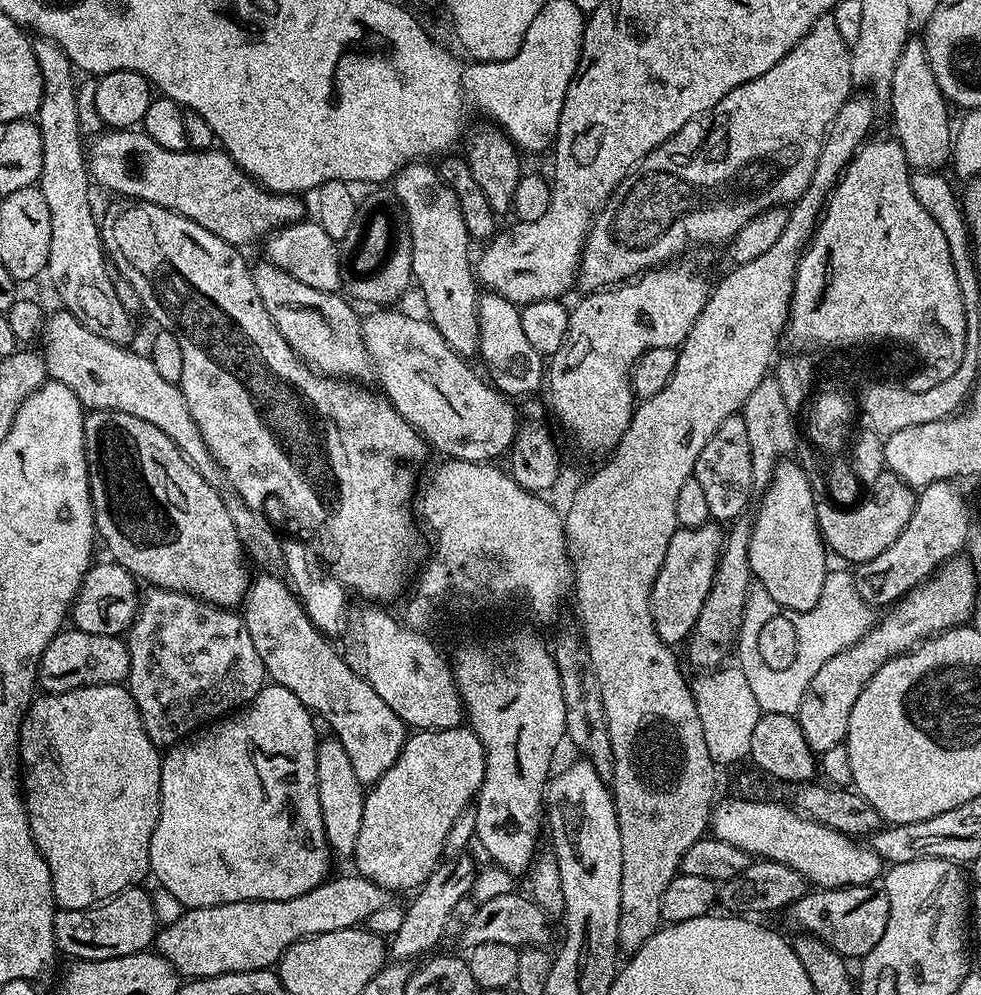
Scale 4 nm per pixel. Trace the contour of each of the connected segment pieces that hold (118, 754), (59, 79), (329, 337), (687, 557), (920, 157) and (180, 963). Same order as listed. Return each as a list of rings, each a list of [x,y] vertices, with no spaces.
[[[123,683],[86,686],[85,688],[75,688],[69,692],[40,694],[28,705],[24,720],[20,724],[20,742],[18,745],[18,764],[22,769],[22,795],[24,807],[28,810],[28,825],[32,831],[32,837],[50,870],[54,898],[60,908],[91,908],[103,901],[112,899],[119,892],[125,892],[127,888],[139,885],[140,879],[144,875],[146,877],[149,875],[150,842],[160,817],[161,759],[161,749],[157,748],[154,742],[150,742],[150,738],[142,726],[138,706]]]
[[[36,38],[32,40],[32,49],[34,50],[34,58],[38,58],[38,70],[44,79],[44,93],[42,94],[42,102],[40,103],[40,111],[38,113],[38,125],[40,133],[42,134],[42,174],[40,175],[38,187],[42,198],[46,198],[46,207],[50,210],[50,258],[48,259],[48,266],[46,269],[46,276],[52,279],[52,284],[56,287],[56,292],[60,295],[60,300],[63,307],[69,312],[79,324],[82,324],[90,330],[91,333],[98,334],[100,338],[106,338],[107,341],[112,341],[121,346],[129,345],[134,336],[134,318],[122,308],[118,297],[115,293],[115,286],[113,277],[108,277],[110,273],[109,263],[106,261],[106,253],[104,251],[104,241],[102,239],[101,225],[96,225],[96,216],[92,213],[92,200],[88,197],[88,184],[90,185],[90,177],[88,175],[88,165],[86,163],[86,144],[83,144],[82,133],[80,131],[80,123],[78,122],[78,108],[76,106],[76,93],[78,91],[77,81],[72,81],[74,69],[72,63],[63,50],[57,44],[53,44],[51,40],[43,38]]]
[[[261,262],[257,268],[255,265],[251,273],[258,298],[262,298],[262,306],[266,306],[282,338],[286,338],[305,364],[312,365],[325,376],[351,378],[356,382],[363,381],[367,372],[369,375],[368,351],[360,333],[361,317],[356,316],[351,308],[353,305],[343,295],[314,290],[314,286],[298,282],[298,278],[286,274],[286,270],[267,262]]]
[[[716,522],[697,528],[677,527],[674,538],[670,538],[670,546],[666,546],[666,558],[652,587],[652,617],[658,638],[669,646],[683,645],[692,635],[692,627],[710,594],[726,535],[725,529],[720,528],[723,527]]]
[[[910,38],[902,50],[898,66],[892,75],[892,124],[896,127],[895,139],[899,140],[908,159],[909,169],[940,170],[949,163],[954,143],[954,124],[948,121],[949,105],[930,70],[924,41]]]
[[[351,874],[329,879],[306,894],[289,900],[243,900],[229,904],[215,904],[209,908],[190,908],[184,910],[173,924],[163,925],[157,931],[154,948],[159,955],[166,957],[177,973],[184,978],[203,978],[221,976],[227,972],[253,972],[263,968],[271,969],[279,965],[280,955],[294,942],[305,940],[318,934],[330,934],[330,930],[346,930],[363,925],[379,910],[390,902],[387,888],[370,882],[365,876]]]

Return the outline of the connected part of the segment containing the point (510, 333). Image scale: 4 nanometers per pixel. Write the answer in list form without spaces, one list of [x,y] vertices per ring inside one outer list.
[[[483,293],[478,299],[479,318],[478,334],[480,335],[479,359],[484,359],[483,371],[487,379],[497,392],[503,392],[505,397],[516,398],[512,396],[528,396],[531,392],[536,392],[546,380],[546,360],[541,356],[538,350],[534,350],[534,345],[526,338],[526,333],[522,330],[522,318],[520,308],[511,303],[508,299],[502,298],[496,293]]]

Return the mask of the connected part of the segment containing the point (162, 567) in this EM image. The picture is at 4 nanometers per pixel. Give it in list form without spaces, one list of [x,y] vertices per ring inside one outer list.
[[[89,411],[84,418],[84,453],[88,463],[88,481],[90,482],[90,494],[92,495],[92,509],[96,519],[96,530],[102,544],[108,547],[108,552],[115,563],[122,565],[127,572],[131,572],[137,581],[149,580],[149,585],[157,588],[169,588],[175,592],[187,592],[204,601],[205,604],[215,604],[218,608],[236,610],[244,603],[244,597],[250,587],[250,575],[246,562],[246,553],[243,544],[238,538],[238,530],[230,518],[225,497],[216,493],[216,484],[213,481],[202,478],[202,474],[191,462],[178,450],[178,446],[158,426],[150,426],[150,422],[142,422],[142,418],[134,418],[134,414],[122,414],[121,412]]]

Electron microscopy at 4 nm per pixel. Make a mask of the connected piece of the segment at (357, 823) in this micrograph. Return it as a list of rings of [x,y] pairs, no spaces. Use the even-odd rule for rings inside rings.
[[[335,738],[321,739],[316,746],[316,785],[318,786],[318,802],[322,810],[324,833],[328,839],[329,849],[340,856],[351,857],[356,851],[358,830],[362,830],[362,810],[366,795],[365,785],[354,774],[354,766],[350,766],[350,758]]]

